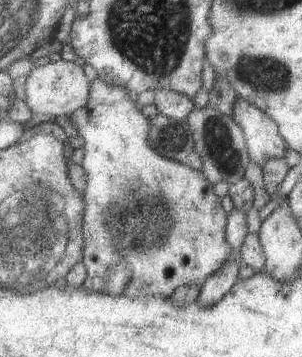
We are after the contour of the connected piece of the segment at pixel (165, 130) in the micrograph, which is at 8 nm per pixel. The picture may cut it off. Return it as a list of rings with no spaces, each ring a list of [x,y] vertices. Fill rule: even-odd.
[[[160,113],[150,121],[149,141],[151,141],[151,147],[157,149],[163,157],[179,161],[194,171],[201,172],[203,163],[201,163],[201,157],[195,153],[191,131],[187,123],[174,121]]]

